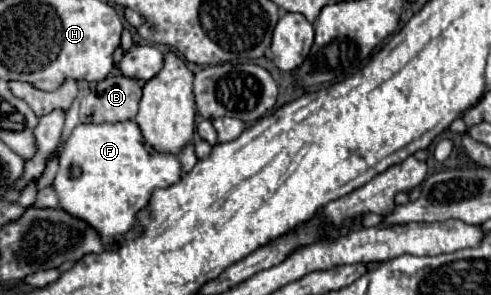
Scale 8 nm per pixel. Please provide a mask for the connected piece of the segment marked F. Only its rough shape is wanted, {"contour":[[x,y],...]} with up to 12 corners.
{"contour":[[135,121],[77,125],[59,207],[117,239],[181,163]]}

